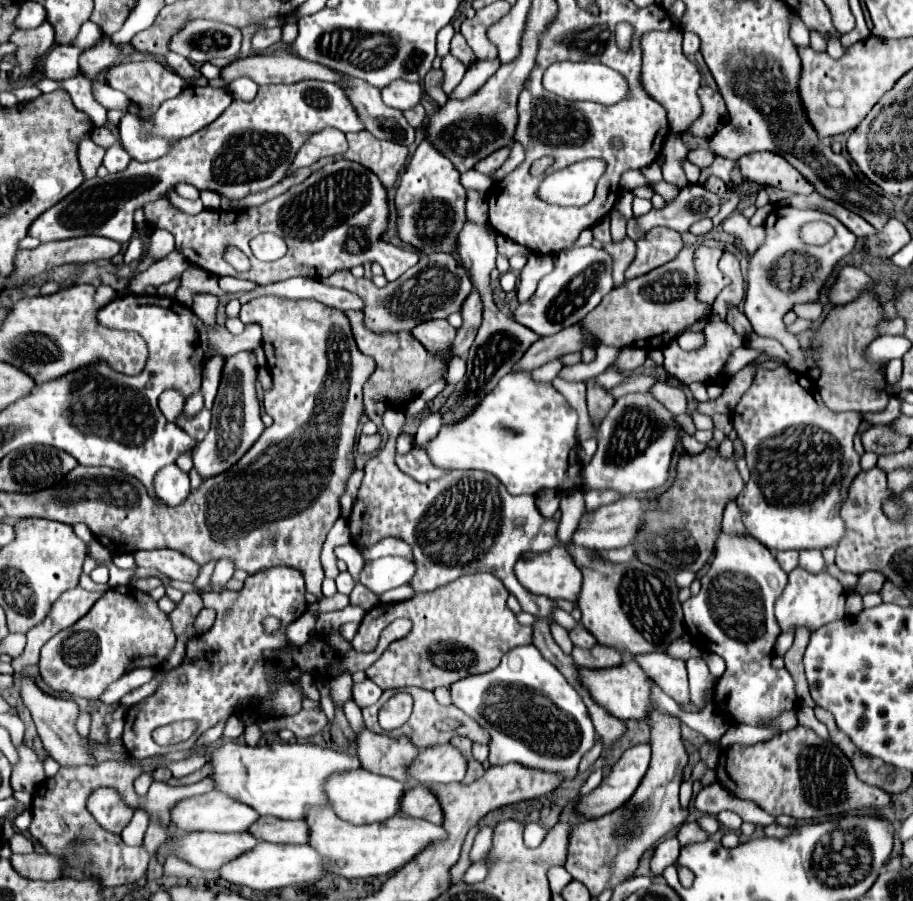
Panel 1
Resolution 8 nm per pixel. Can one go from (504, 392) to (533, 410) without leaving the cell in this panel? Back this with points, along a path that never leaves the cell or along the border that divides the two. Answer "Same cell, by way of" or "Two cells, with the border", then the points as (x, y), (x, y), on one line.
Same cell, by way of (522, 397)

